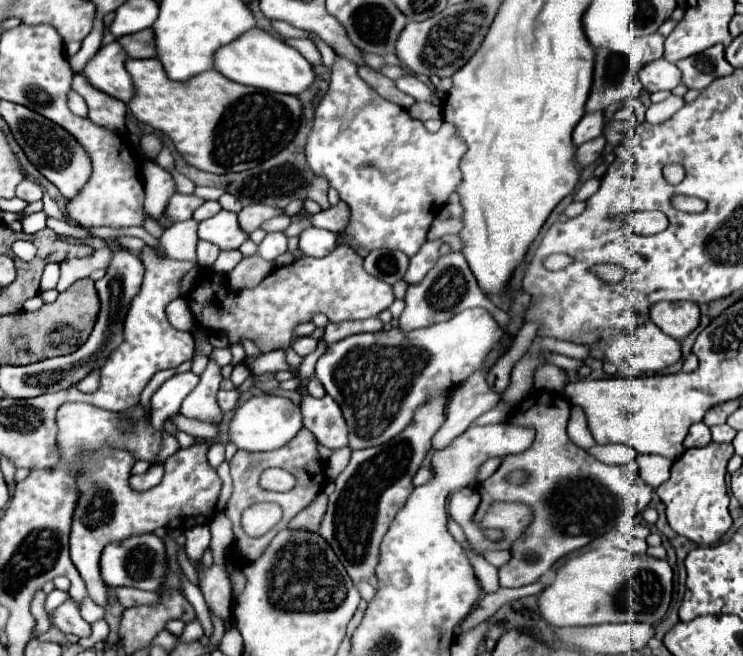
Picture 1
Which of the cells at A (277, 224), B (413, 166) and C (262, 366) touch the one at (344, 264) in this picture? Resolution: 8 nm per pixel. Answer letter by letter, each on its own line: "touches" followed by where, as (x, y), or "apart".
A: apart
B: touches (346, 245)
C: touches (273, 350)

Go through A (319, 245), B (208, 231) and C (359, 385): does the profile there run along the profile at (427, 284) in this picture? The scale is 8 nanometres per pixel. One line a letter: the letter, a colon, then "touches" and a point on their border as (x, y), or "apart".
A: apart
B: apart
C: touches (454, 316)

